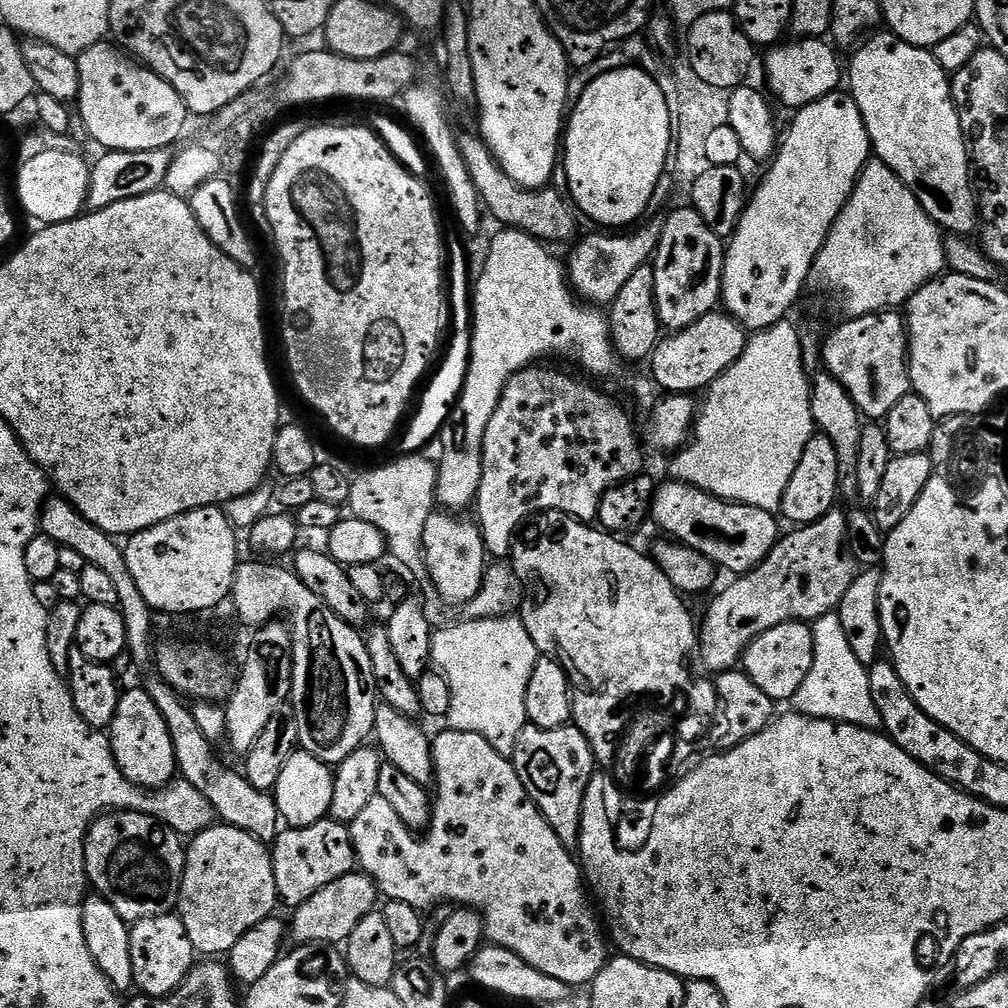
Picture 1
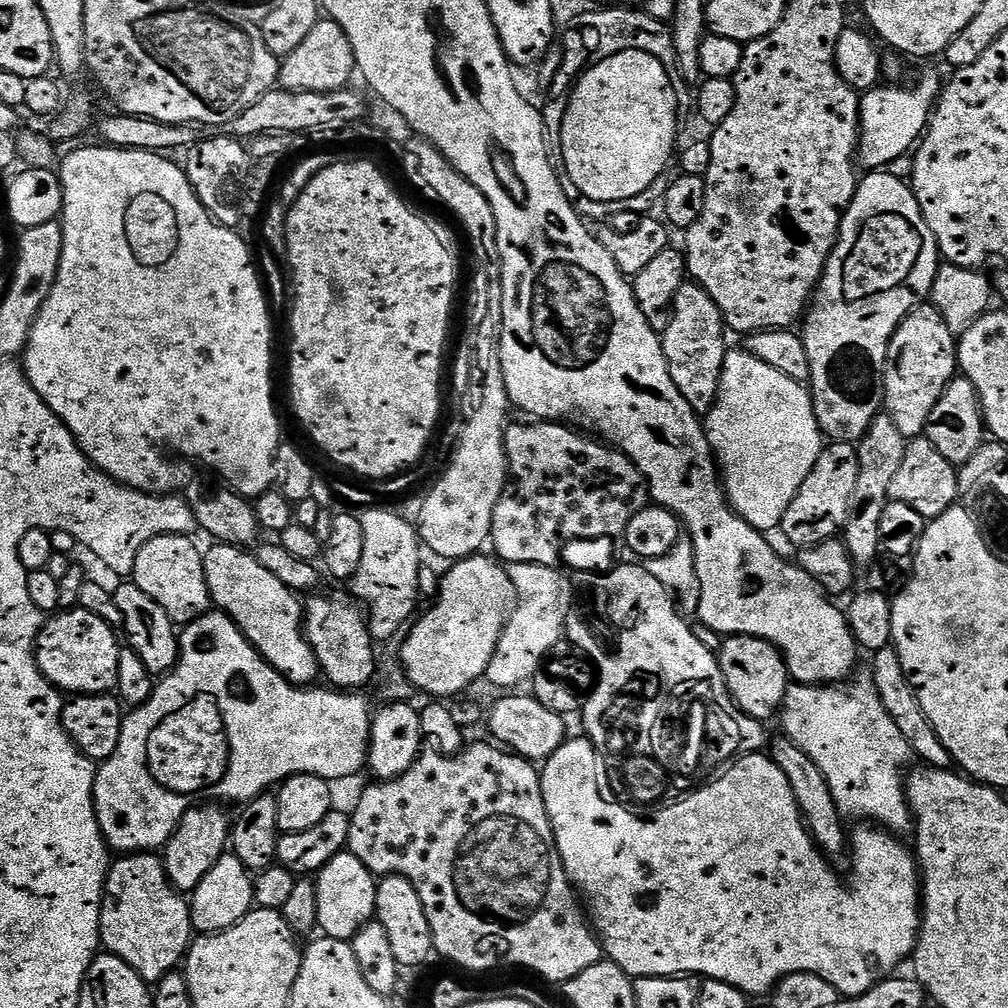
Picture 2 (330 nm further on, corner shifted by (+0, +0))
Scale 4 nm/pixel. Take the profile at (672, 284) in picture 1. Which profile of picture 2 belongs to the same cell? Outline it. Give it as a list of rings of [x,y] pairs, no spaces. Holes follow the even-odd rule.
[[[686,282],[678,290],[672,303],[670,326],[662,334],[662,343],[670,378],[678,386],[678,394],[690,402],[697,414],[707,414],[720,393],[720,376],[724,372],[724,315],[718,310],[714,298],[706,294],[702,285]]]

